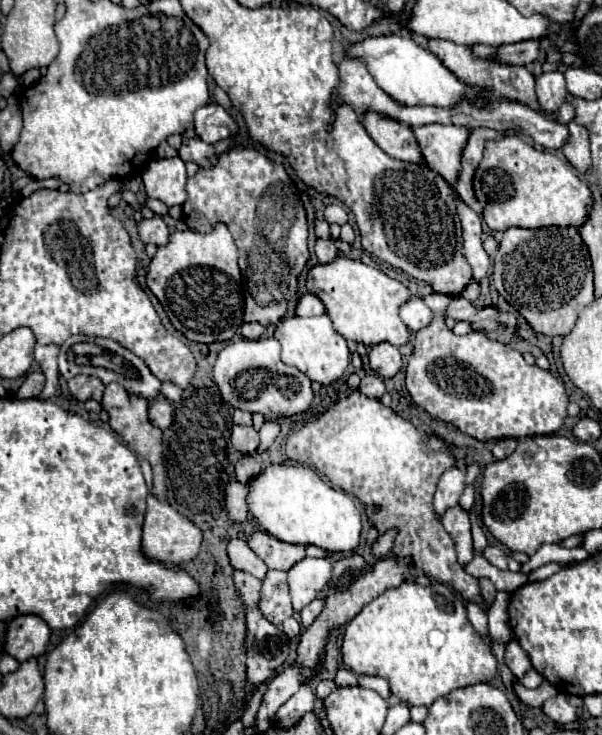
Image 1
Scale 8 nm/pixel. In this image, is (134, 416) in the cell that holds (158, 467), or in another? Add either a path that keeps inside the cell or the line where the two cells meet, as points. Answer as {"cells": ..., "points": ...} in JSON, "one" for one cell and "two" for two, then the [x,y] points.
{"cells":"one","points":[[148,442]]}

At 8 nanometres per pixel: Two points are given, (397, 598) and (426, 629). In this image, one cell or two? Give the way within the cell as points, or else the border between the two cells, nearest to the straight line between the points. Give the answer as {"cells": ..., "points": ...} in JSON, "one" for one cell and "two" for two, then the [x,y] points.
{"cells":"one","points":[[417,621]]}

